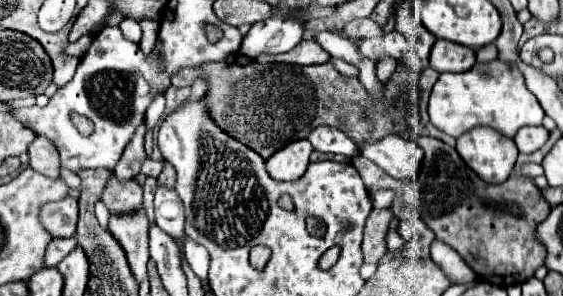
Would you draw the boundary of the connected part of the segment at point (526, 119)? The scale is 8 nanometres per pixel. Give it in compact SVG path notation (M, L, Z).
M495 59L489 63L475 63L473 69L465 71L465 73L441 73L437 83L433 85L433 91L429 97L429 117L437 129L441 129L443 133L447 133L451 137L459 137L477 125L487 125L507 137L513 137L525 125L541 125L545 113L543 113L539 101L535 99L535 95L525 87L525 77L519 71L519 67L515 63Z

